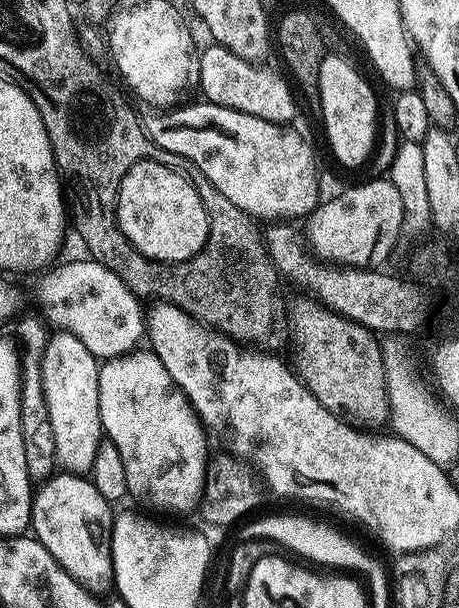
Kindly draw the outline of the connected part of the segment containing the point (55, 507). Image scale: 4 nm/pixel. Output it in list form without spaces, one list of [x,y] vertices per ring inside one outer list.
[[[54,474],[40,488],[41,493],[33,496],[32,535],[86,592],[110,590],[114,583],[112,526],[115,517],[111,504],[99,494],[91,479],[79,474]]]

